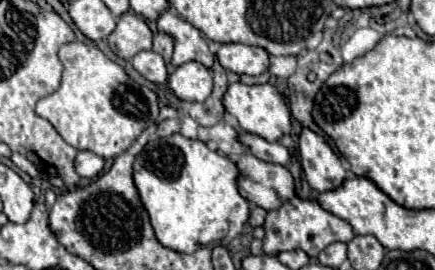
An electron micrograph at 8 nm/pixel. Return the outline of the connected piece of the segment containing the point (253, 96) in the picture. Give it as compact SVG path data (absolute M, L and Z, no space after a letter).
M235 82L229 86L223 98L223 106L229 114L233 114L239 120L241 130L253 132L263 136L269 142L277 142L281 136L291 132L291 112L283 100L283 96L277 92L275 86L271 84L261 84L261 86L247 86L241 82Z

